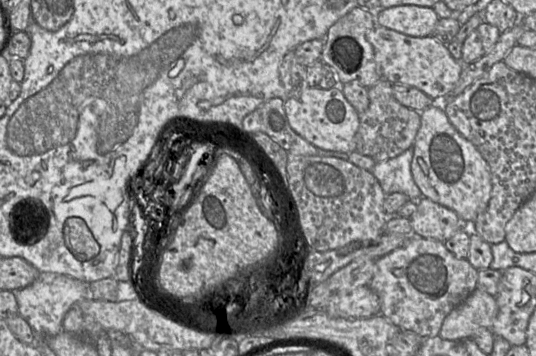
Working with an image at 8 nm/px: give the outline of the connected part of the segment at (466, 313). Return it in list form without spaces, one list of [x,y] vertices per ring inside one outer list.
[[[476,288],[445,317],[439,336],[446,340],[473,339],[479,329],[491,329],[497,314],[495,297]]]

